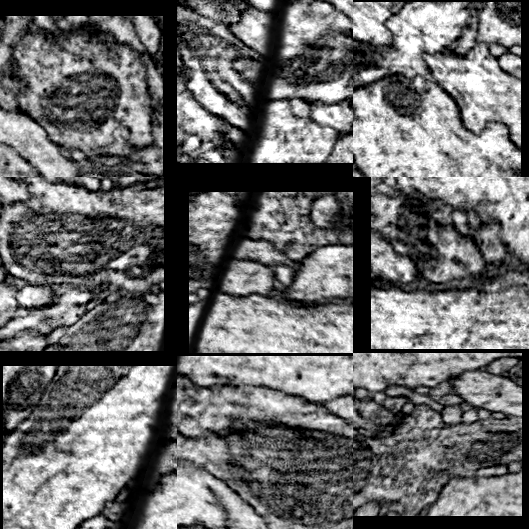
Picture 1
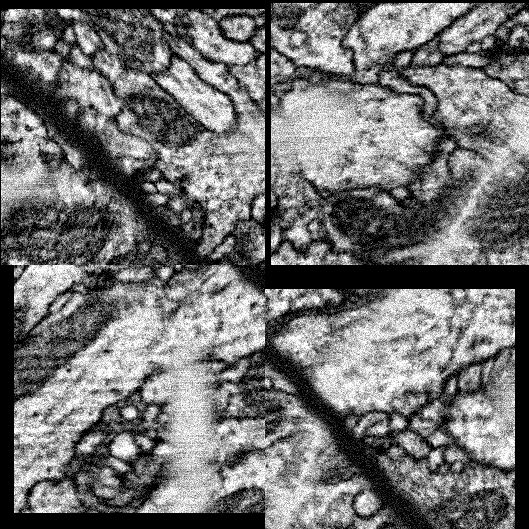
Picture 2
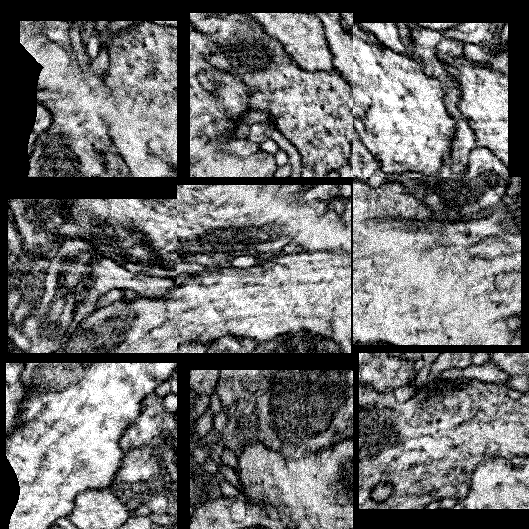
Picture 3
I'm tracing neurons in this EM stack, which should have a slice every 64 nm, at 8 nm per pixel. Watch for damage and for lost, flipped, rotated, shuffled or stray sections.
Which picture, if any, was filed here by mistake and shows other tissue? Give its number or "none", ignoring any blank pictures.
none

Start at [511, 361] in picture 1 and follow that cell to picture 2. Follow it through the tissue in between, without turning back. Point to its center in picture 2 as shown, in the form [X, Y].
[472, 378]

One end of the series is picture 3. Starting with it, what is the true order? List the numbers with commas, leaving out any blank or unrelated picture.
3, 2, 1

